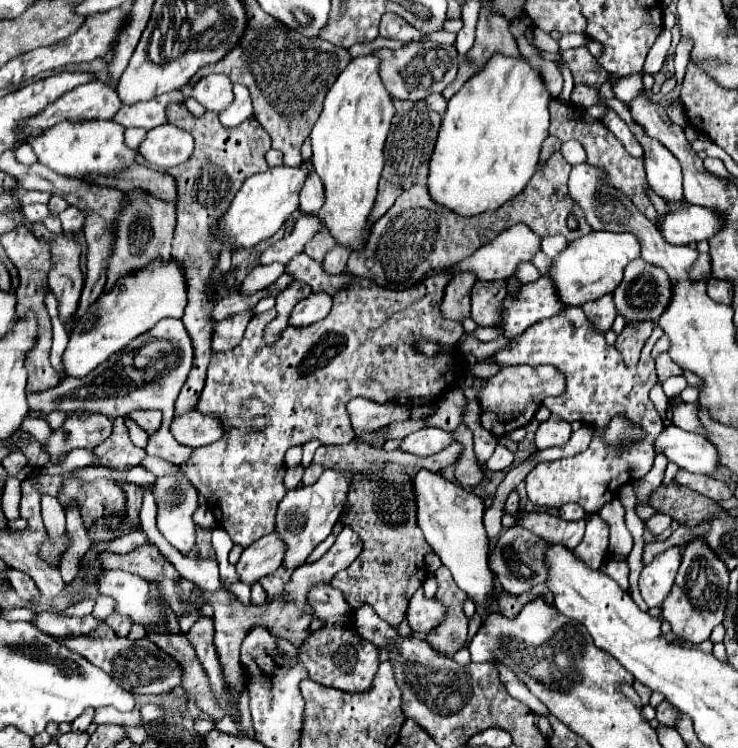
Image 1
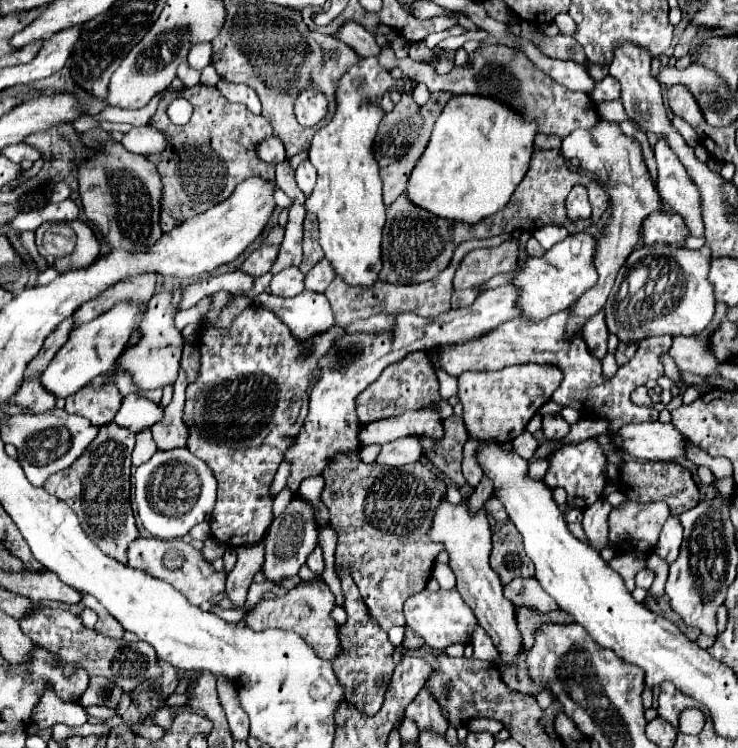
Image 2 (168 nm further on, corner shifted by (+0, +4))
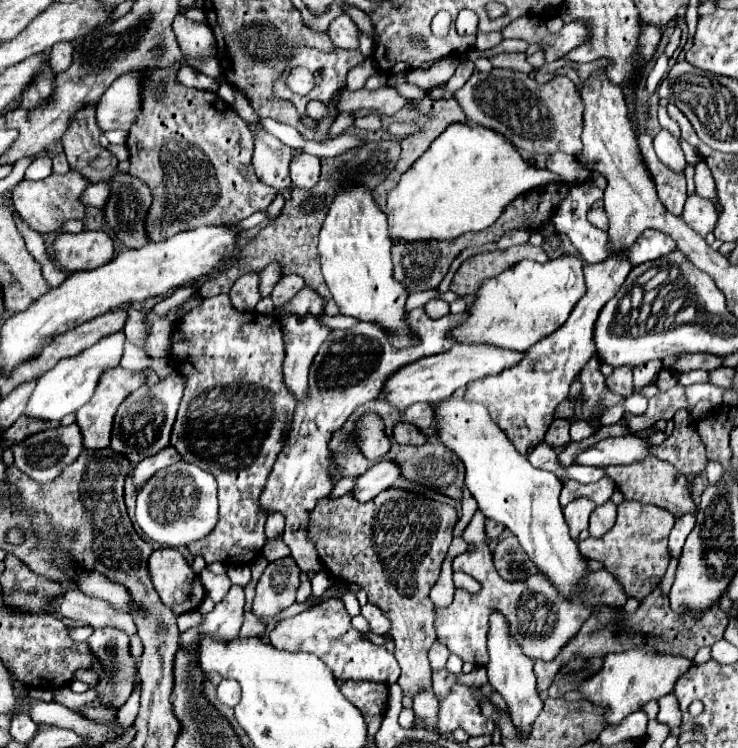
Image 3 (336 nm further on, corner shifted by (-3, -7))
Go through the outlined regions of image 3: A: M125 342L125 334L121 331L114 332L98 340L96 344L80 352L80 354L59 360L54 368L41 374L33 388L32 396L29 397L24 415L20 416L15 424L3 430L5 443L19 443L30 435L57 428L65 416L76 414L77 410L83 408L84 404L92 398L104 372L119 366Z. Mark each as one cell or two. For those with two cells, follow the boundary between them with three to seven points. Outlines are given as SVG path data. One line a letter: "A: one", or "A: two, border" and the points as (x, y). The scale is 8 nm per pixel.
A: two, border (24, 415), (30, 418), (47, 419), (58, 423)

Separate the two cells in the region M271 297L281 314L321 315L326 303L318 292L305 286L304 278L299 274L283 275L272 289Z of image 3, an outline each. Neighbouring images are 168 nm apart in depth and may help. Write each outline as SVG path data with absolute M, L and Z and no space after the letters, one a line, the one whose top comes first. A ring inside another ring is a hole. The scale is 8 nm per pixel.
M287 274L280 278L279 282L272 289L271 299L276 309L287 304L300 289L305 286L305 281L299 274Z
M304 286L292 300L279 308L278 312L281 314L293 313L293 315L300 316L321 315L325 303L326 301L318 292L313 291L309 286Z

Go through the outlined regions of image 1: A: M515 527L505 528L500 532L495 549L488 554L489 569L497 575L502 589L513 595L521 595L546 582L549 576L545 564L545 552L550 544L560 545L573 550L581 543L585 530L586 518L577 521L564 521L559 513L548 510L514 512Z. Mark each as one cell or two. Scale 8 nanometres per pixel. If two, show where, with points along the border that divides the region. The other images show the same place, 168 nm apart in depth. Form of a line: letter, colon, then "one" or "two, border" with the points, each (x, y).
A: two, border (516, 525), (531, 530), (549, 544)

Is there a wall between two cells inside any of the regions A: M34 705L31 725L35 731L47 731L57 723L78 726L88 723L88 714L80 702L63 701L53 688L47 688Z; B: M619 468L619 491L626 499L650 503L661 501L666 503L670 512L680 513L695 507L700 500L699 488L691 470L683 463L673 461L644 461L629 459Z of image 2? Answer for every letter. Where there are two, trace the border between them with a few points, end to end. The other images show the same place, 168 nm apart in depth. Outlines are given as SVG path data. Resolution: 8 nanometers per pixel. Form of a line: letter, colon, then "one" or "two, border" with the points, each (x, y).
A: one
B: one

